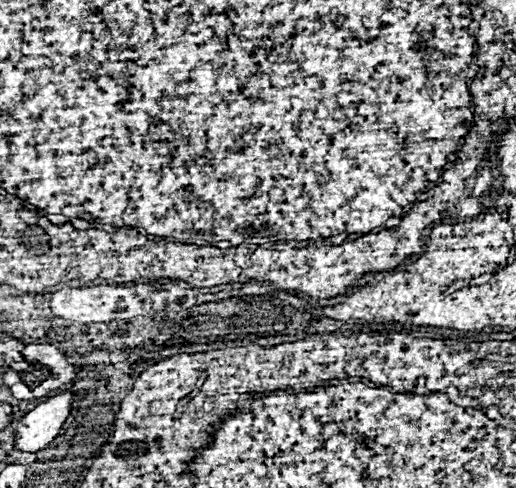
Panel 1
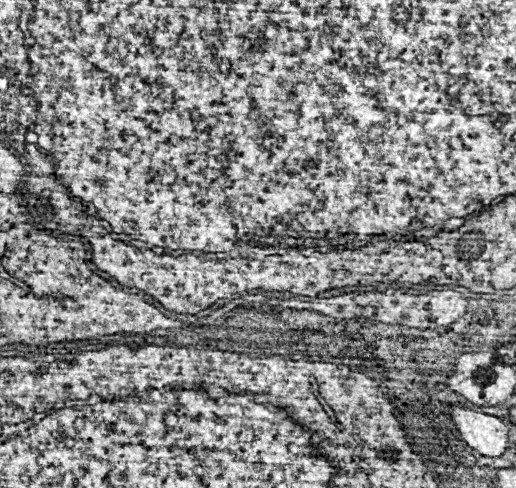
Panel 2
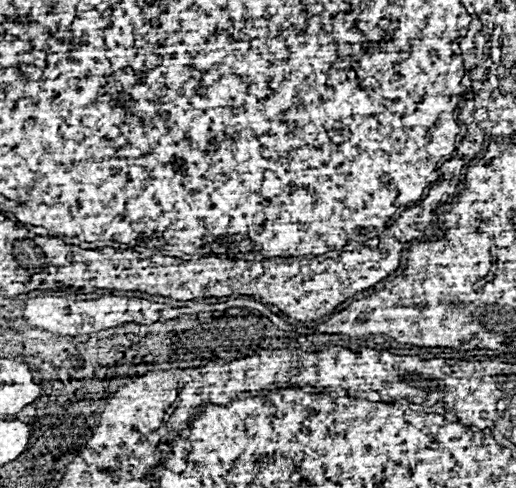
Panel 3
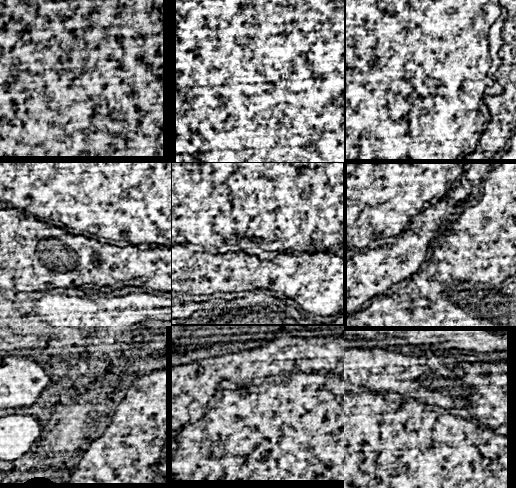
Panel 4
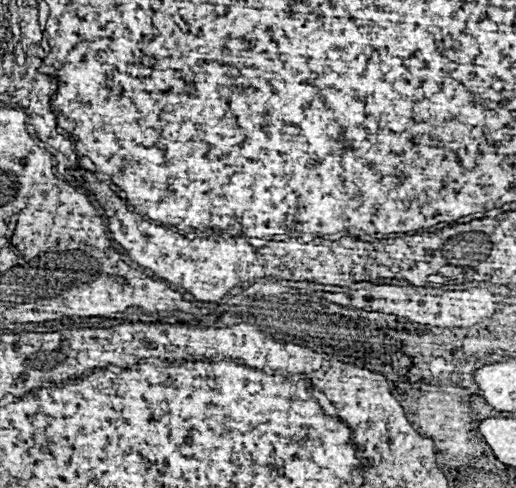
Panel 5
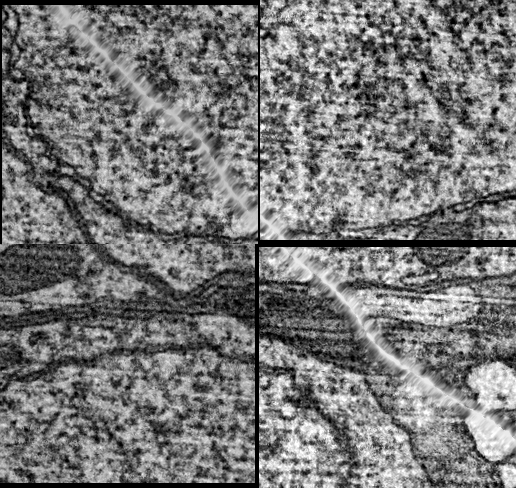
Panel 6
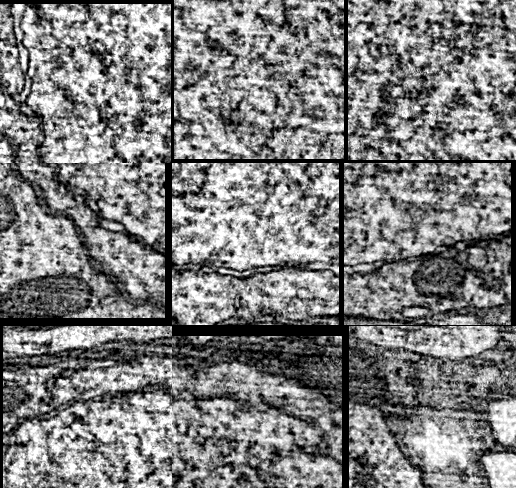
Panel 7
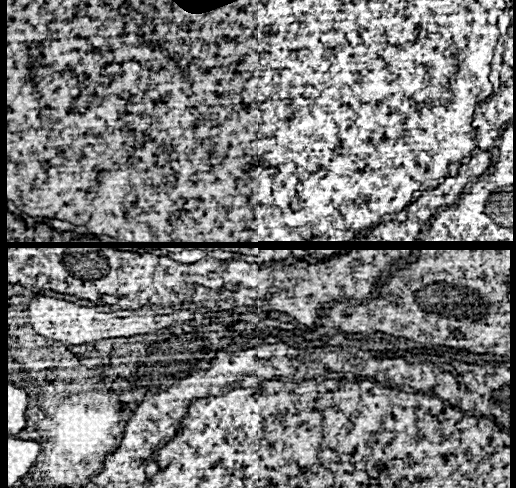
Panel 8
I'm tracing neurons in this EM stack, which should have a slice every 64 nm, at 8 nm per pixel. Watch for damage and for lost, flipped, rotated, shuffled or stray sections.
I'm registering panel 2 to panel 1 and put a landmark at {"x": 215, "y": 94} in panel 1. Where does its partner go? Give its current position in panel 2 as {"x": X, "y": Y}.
{"x": 292, "y": 101}

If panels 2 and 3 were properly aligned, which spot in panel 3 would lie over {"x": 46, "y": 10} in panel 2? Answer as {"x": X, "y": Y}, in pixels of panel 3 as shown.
{"x": 446, "y": 13}

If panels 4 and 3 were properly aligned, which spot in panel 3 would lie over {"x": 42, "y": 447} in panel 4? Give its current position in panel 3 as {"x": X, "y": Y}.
{"x": 27, "y": 457}

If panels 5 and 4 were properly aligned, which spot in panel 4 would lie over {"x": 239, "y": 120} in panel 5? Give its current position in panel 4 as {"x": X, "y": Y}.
{"x": 299, "y": 137}

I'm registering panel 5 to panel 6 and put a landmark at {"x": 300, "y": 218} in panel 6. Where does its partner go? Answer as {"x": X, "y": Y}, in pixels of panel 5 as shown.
{"x": 318, "y": 224}

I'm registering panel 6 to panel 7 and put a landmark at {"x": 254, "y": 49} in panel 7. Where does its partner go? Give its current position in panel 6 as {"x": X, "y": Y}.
{"x": 244, "y": 26}

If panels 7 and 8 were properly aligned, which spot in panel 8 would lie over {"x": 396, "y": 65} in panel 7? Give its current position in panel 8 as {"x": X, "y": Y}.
{"x": 137, "y": 48}

